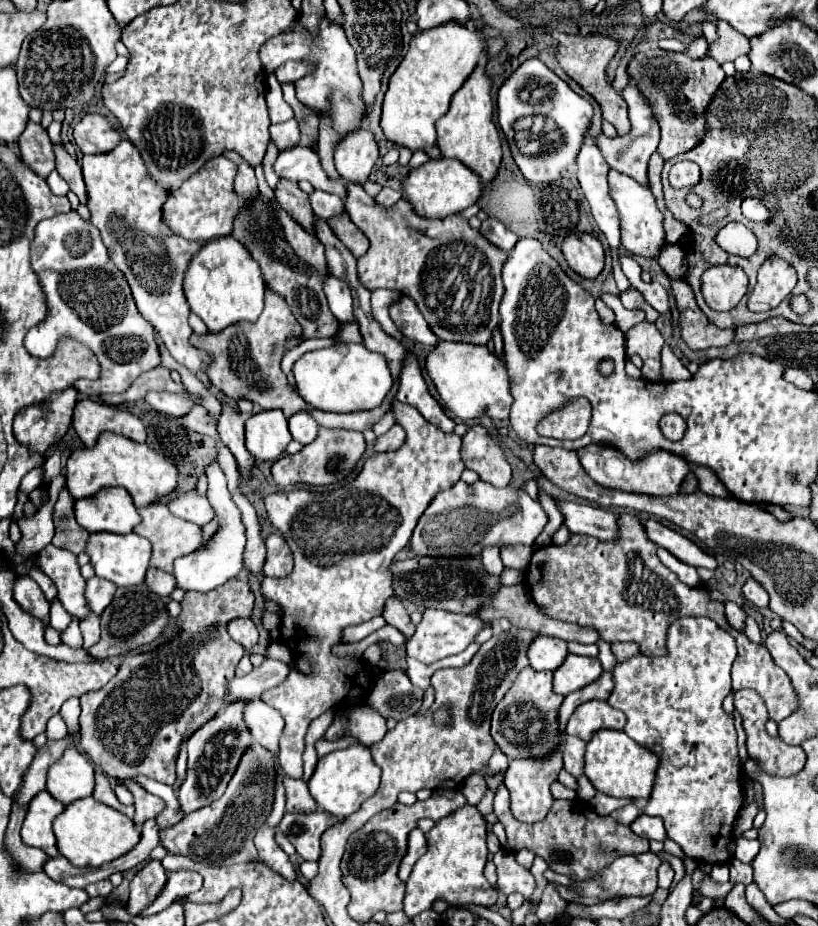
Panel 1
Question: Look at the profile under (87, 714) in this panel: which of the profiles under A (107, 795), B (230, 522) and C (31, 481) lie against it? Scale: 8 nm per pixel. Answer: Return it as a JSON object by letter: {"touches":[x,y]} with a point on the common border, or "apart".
{"A":{"touches":[108,776]},"B":{"touches":[213,588]},"C":"apart"}

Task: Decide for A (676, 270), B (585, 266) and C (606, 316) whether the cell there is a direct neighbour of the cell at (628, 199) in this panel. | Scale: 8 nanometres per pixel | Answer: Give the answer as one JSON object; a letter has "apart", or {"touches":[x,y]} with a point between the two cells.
{"A":{"touches":[662,251]},"B":"apart","C":"apart"}

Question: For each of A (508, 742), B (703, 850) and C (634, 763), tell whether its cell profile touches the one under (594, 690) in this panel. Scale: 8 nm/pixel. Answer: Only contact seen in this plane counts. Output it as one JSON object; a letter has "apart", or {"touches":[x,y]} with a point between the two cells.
{"A":{"touches":[558,715]},"B":{"touches":[613,686]},"C":"apart"}

